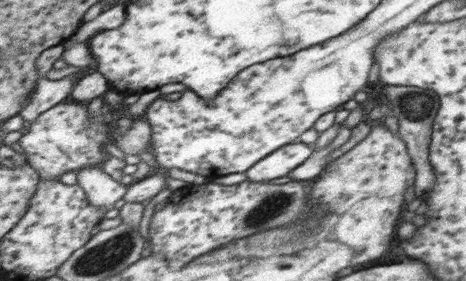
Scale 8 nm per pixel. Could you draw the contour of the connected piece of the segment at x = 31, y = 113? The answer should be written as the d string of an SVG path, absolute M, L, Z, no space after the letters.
M74 72L59 80L40 77L37 80L37 88L35 88L36 91L32 94L30 102L20 112L20 116L25 120L25 123L32 123L43 112L71 97L77 76L79 74Z

